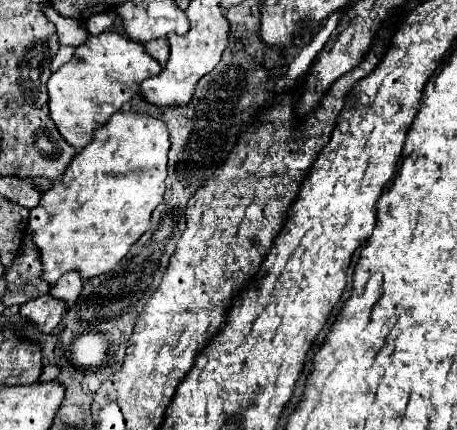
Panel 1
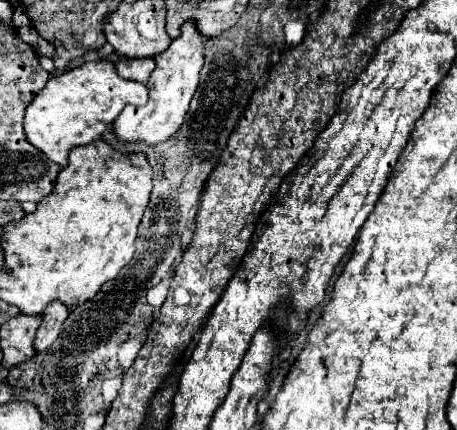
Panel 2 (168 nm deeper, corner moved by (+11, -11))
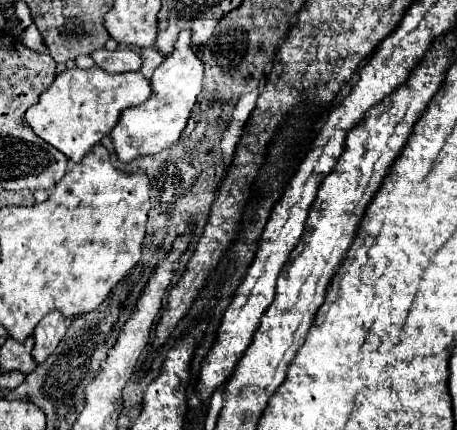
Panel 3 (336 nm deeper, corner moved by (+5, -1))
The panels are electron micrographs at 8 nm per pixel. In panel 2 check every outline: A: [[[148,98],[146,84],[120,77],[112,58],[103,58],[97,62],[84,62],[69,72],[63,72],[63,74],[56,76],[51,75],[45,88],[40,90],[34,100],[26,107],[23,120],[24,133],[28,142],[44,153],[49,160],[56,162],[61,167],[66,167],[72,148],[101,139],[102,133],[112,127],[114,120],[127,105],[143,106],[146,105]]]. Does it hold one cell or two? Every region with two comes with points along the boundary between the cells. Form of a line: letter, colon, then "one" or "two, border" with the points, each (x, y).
A: one

